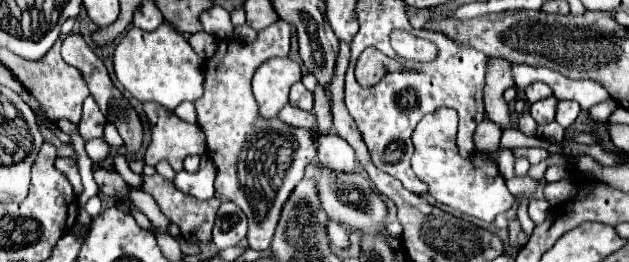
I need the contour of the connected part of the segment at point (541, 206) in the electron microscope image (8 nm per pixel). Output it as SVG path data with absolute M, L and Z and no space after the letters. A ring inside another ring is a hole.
M530 200L530 208L528 208L528 214L532 218L534 224L542 224L546 214L548 214L548 208L550 204L546 200Z

